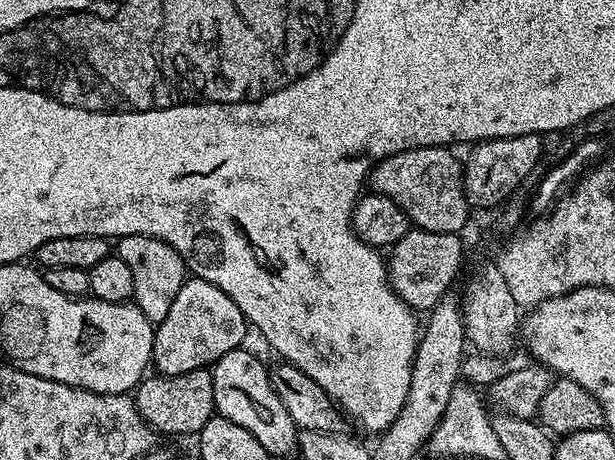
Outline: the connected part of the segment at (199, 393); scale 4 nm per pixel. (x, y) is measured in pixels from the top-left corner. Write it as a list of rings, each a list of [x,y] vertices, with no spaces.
[[[200,368],[174,376],[146,375],[135,389],[135,403],[139,414],[154,433],[166,432],[169,436],[185,436],[188,432],[196,434],[203,426],[207,426],[207,422],[215,414],[215,382],[212,371]]]

